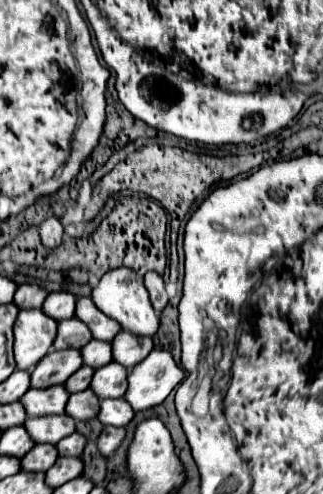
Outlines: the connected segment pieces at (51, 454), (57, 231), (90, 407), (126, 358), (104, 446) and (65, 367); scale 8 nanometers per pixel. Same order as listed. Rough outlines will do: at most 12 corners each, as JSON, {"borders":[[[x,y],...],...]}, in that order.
{"borders":[[[35,445],[21,471],[47,471],[57,461],[55,445]],[[57,217],[39,227],[41,243],[47,249],[59,247],[63,227]],[[89,391],[73,393],[65,413],[75,421],[95,419],[99,399]],[[119,331],[111,361],[129,371],[141,363],[153,341]],[[103,427],[97,447],[103,457],[115,453],[125,437],[123,427]],[[77,349],[49,351],[31,371],[31,387],[65,383],[79,367]]]}

